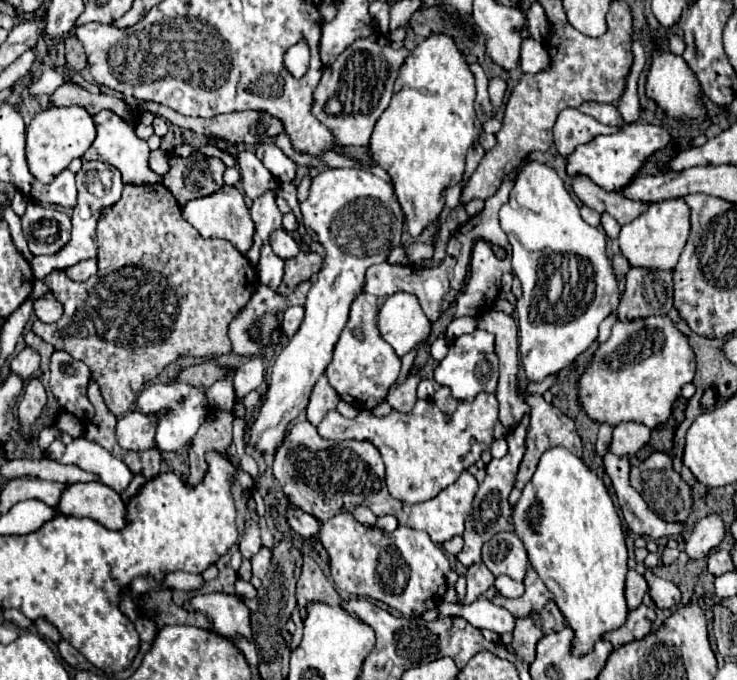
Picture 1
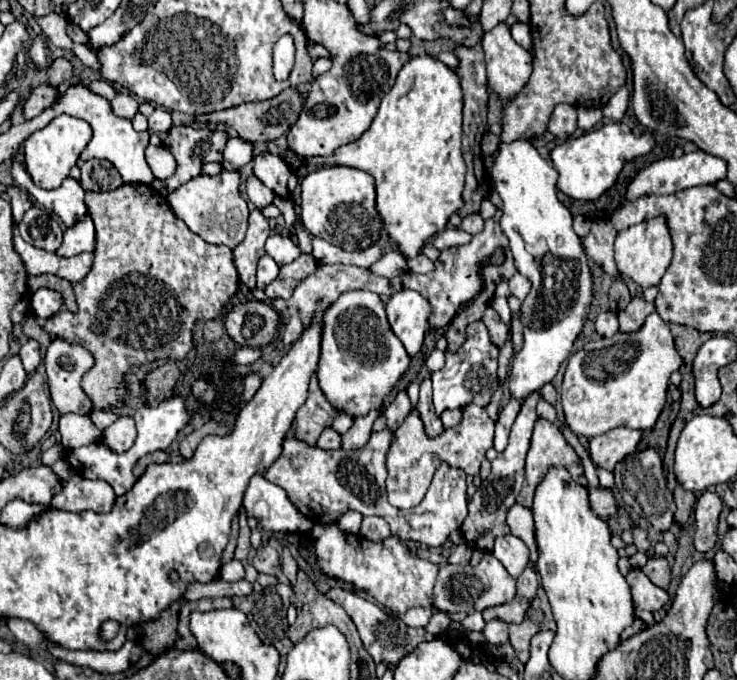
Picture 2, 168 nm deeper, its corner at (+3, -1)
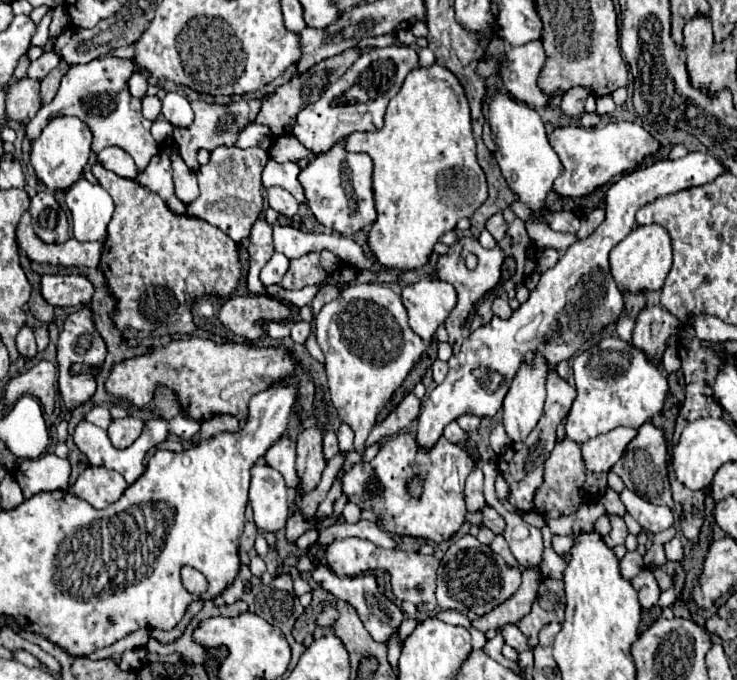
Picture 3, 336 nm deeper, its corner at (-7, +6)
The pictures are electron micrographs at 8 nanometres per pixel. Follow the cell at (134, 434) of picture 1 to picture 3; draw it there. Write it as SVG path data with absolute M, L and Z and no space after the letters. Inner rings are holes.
M126 416L122 420L112 420L110 428L108 428L108 436L114 444L114 448L128 448L142 432L144 422L132 416Z

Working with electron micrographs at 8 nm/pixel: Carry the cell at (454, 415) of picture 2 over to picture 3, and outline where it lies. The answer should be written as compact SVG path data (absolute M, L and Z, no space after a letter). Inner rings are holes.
M466 414L466 416L460 416L458 418L458 424L466 432L476 432L480 428L480 418L478 416L472 416L472 414Z

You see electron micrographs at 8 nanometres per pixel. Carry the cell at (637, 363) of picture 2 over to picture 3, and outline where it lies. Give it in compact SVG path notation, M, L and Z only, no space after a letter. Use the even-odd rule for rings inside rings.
M602 338L594 348L582 352L572 364L578 396L566 418L566 436L576 444L606 434L616 426L640 428L662 410L668 382L660 364L652 364L644 352L620 338Z

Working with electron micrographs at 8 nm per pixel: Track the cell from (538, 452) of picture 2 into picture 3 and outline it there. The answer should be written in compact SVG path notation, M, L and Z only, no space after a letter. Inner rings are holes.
M568 438L556 444L550 458L546 460L544 482L534 496L534 510L544 518L560 518L578 510L586 502L594 502L600 498L602 488L606 486L606 474L588 472L580 454L580 446Z

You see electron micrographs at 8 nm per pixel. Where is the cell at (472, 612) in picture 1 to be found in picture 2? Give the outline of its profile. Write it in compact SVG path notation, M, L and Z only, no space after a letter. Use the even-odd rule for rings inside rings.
M500 619L488 621L484 627L484 637L492 645L500 645L500 643L508 641L508 623L500 621Z

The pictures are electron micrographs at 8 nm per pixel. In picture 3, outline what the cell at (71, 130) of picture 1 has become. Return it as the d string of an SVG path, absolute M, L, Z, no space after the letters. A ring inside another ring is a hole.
M74 116L54 118L42 130L40 138L32 142L30 162L34 166L38 180L42 180L46 184L46 188L50 188L50 190L68 190L82 176L82 170L88 164L90 144L92 144L92 132L82 120L78 120Z

